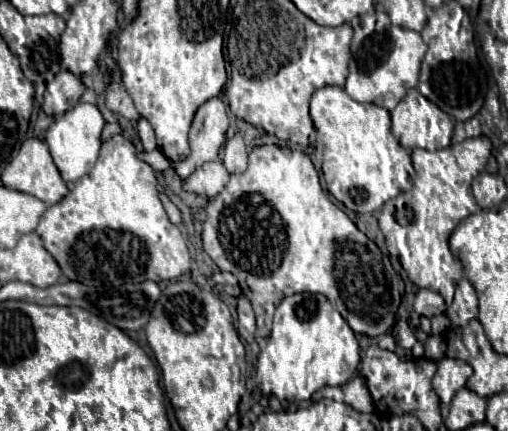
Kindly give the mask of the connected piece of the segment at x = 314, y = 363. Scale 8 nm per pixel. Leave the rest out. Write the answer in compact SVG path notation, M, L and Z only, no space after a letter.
M293 294L275 310L269 344L259 352L257 386L266 396L283 400L309 400L323 386L341 386L357 372L359 344L333 304L323 294Z

